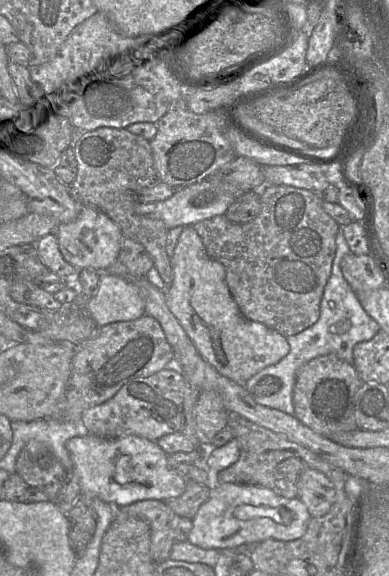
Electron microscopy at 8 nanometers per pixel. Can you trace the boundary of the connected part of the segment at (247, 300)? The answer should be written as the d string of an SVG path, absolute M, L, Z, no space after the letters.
M265 185L260 190L260 213L252 221L244 224L236 224L229 221L225 214L223 214L202 220L193 225L194 229L202 239L207 254L225 267L225 282L231 296L244 317L252 321L261 322L269 328L278 331L285 337L302 332L316 323L320 316L320 303L325 285L331 275L332 263L336 251L336 235L340 228L340 225L324 211L322 201L323 199L321 199L321 196L318 193L311 192L310 190L295 188L292 186Z

